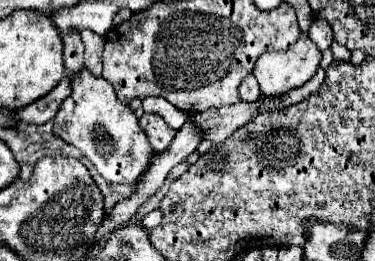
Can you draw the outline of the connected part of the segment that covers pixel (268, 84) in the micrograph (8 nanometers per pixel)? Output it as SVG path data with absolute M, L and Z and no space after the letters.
M303 31L287 51L265 51L255 65L253 75L263 95L277 95L307 83L319 69L321 51Z

